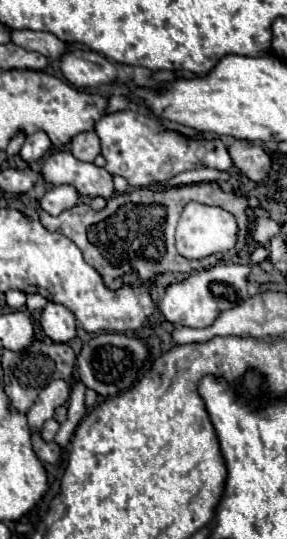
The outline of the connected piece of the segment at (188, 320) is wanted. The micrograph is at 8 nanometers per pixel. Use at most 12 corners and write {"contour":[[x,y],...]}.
{"contour":[[216,264],[158,300],[172,324],[206,328],[248,300],[250,266]]}

